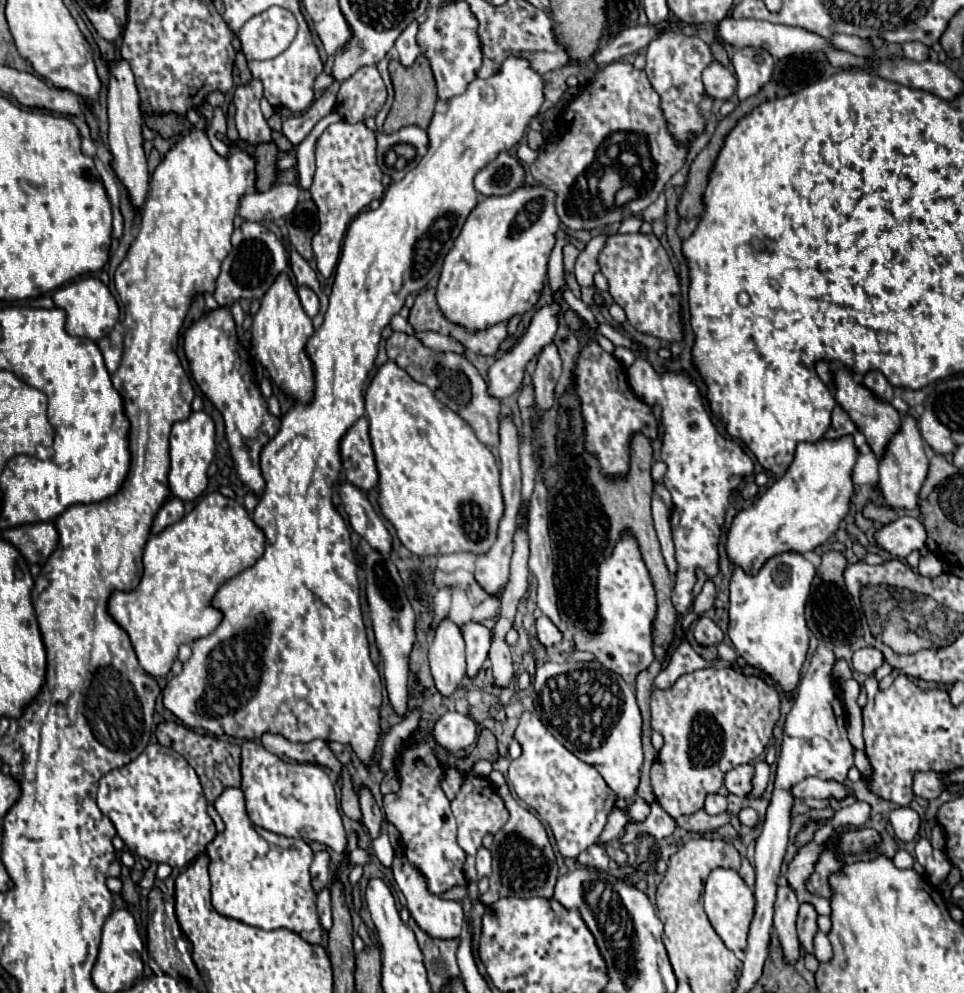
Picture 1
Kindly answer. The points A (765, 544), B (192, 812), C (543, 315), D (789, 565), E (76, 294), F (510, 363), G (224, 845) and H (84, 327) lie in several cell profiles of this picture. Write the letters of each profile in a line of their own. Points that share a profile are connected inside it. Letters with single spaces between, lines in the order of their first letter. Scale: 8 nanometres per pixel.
A
B
C F
D
E H
G

